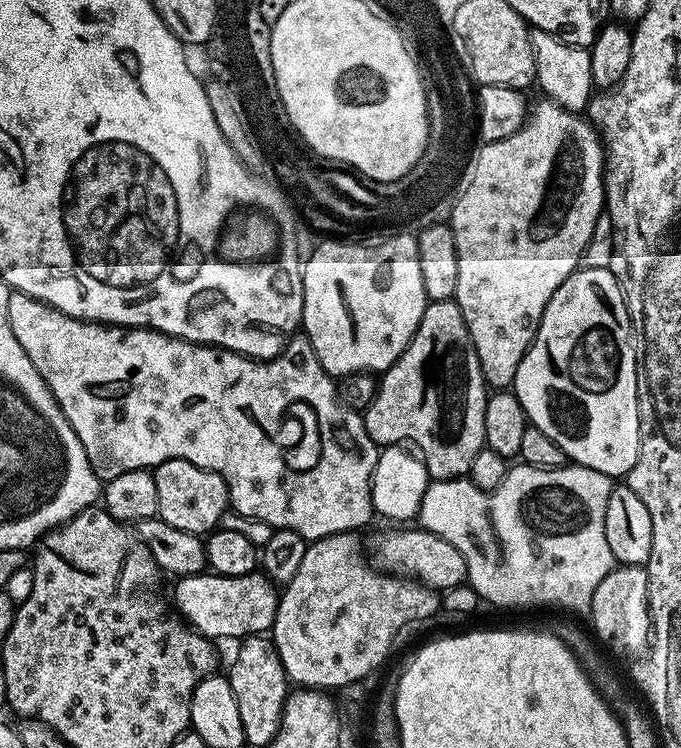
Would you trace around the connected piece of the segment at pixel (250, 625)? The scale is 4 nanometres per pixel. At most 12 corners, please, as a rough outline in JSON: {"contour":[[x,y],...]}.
{"contour":[[260,570],[179,577],[175,611],[216,642],[267,633],[280,601]]}

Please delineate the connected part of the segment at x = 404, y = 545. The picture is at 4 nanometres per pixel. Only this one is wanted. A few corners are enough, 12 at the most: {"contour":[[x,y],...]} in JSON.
{"contour":[[419,526],[370,544],[379,571],[433,590],[468,579],[466,558]]}

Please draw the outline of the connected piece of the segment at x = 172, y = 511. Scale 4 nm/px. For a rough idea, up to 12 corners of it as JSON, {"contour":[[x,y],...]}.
{"contour":[[185,460],[152,472],[159,519],[208,534],[230,508],[223,478]]}

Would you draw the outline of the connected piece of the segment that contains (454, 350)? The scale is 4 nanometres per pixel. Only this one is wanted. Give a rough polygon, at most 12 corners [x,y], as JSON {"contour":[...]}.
{"contour":[[455,299],[433,300],[362,415],[432,480],[468,476],[490,392]]}

